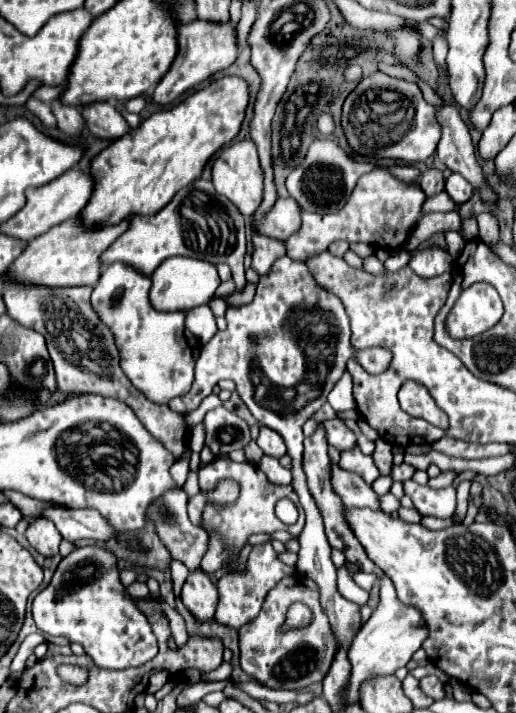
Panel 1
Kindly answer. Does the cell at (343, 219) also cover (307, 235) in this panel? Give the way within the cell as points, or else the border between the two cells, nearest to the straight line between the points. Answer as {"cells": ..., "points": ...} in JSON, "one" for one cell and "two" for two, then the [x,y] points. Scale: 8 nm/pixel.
{"cells":"one","points":[[325,226]]}

